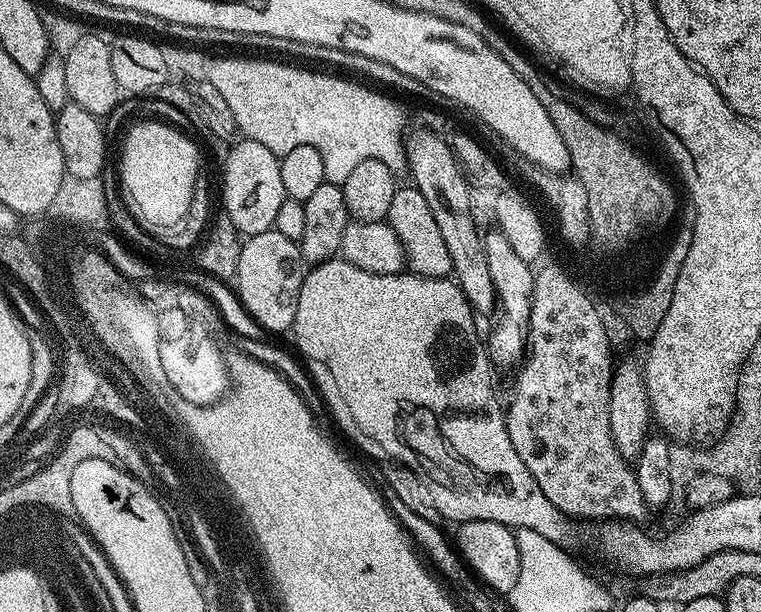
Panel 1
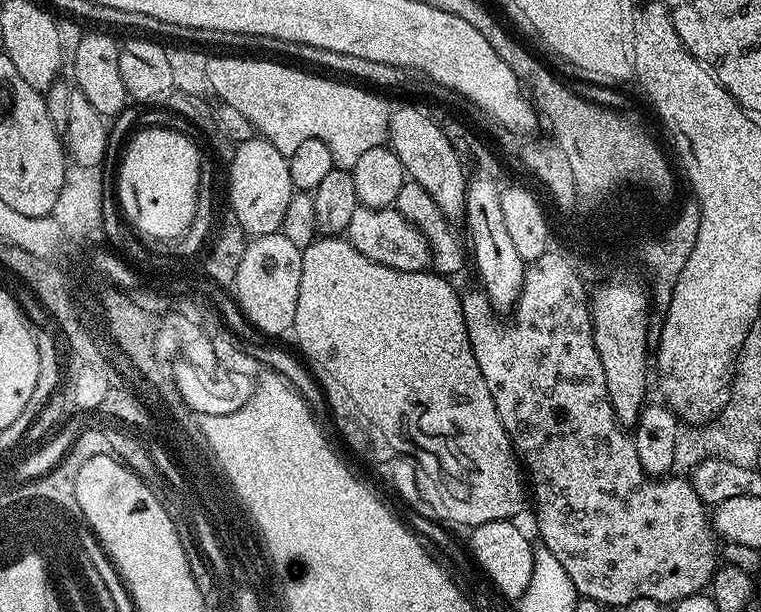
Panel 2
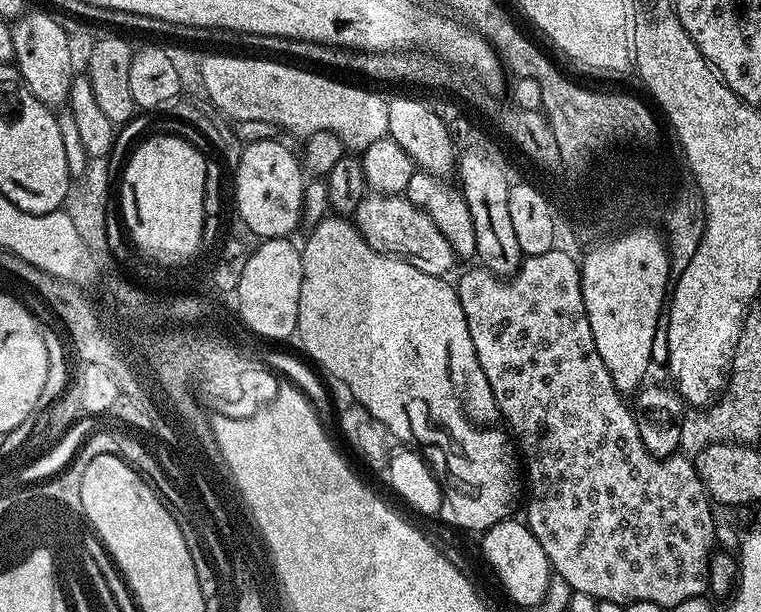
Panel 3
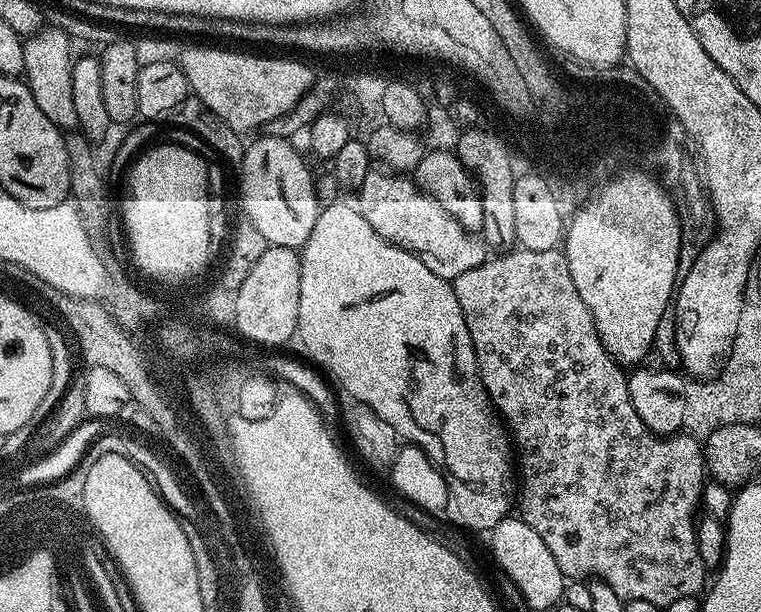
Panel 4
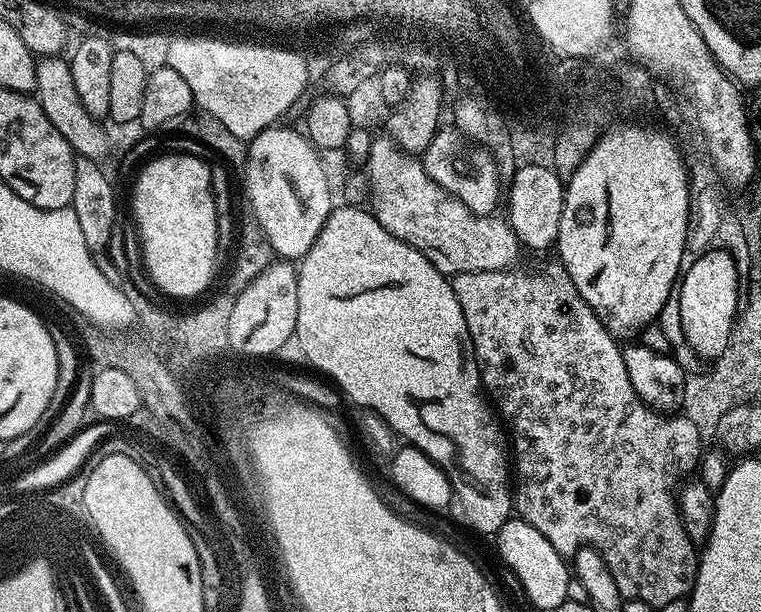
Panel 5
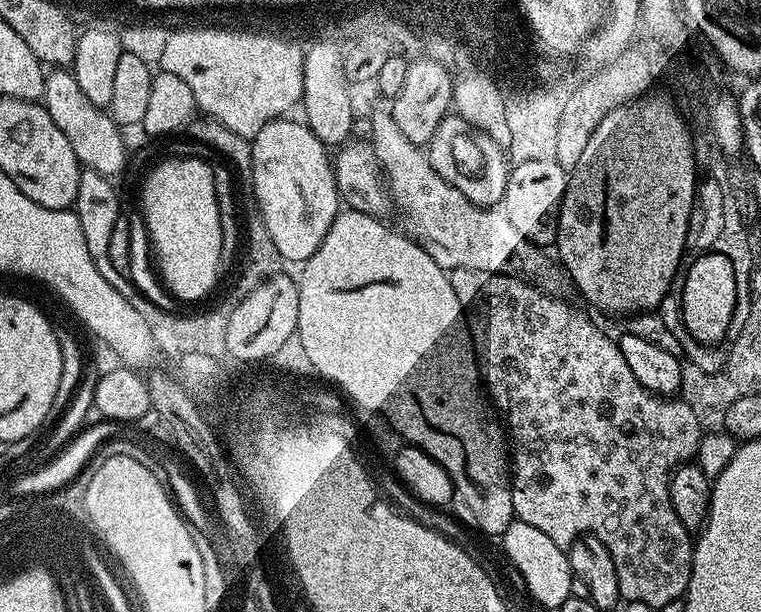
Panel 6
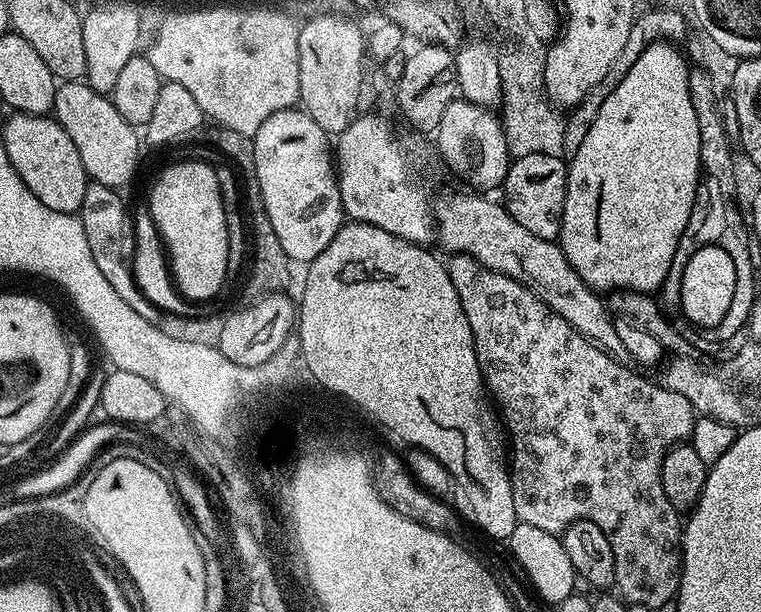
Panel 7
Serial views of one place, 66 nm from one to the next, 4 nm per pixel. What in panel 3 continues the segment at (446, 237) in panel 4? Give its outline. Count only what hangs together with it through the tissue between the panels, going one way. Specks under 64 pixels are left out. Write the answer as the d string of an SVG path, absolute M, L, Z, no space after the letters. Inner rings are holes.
M365 195L364 199L358 202L354 223L370 247L385 252L388 256L398 256L402 260L408 260L410 266L418 266L422 274L444 278L449 275L447 272L458 264L457 254L442 234L442 230L434 226L427 212L411 204L407 195Z

